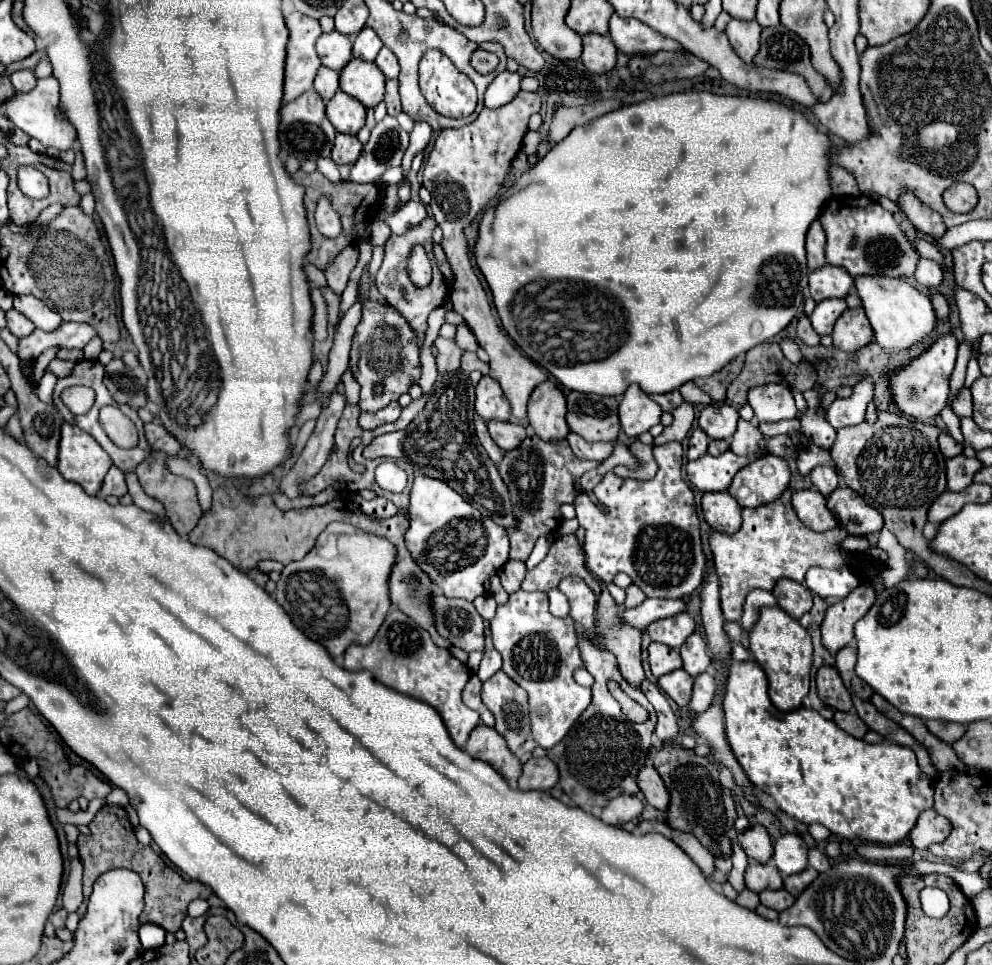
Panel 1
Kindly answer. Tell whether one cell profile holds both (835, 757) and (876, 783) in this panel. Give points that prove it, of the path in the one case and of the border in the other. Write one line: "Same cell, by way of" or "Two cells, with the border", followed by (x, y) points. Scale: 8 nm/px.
Same cell, by way of (837, 761)

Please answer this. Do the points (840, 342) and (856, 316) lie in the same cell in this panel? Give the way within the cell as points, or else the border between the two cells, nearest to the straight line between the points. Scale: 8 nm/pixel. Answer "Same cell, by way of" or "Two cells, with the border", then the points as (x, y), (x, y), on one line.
Same cell, by way of (847, 330)

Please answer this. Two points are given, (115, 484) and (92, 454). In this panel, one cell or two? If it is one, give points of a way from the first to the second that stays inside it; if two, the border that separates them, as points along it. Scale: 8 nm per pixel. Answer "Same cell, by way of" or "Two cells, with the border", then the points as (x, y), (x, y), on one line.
Two cells, with the border (98, 496), (98, 492), (102, 487), (104, 478), (106, 477), (108, 470), (110, 470), (110, 468), (112, 468), (113, 465)

